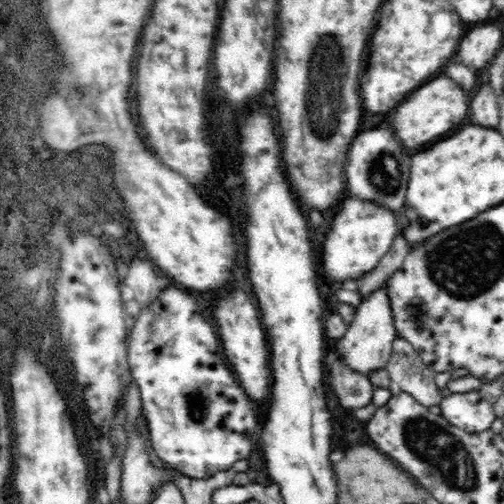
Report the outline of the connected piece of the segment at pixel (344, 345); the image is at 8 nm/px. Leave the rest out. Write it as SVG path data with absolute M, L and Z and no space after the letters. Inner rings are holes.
M384 286L384 289L374 291L357 306L354 320L347 325L347 331L337 342L336 352L339 353L335 356L340 358L350 370L368 377L370 372L380 370L380 368L384 369L388 364L390 354L392 354L392 344L397 336L395 317L391 311L390 295L388 295L386 286Z

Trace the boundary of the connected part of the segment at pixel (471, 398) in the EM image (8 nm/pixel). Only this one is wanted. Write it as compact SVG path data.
M481 389L468 394L448 393L440 403L440 409L448 423L466 433L480 433L490 429L495 421L494 404L497 401L498 396Z

